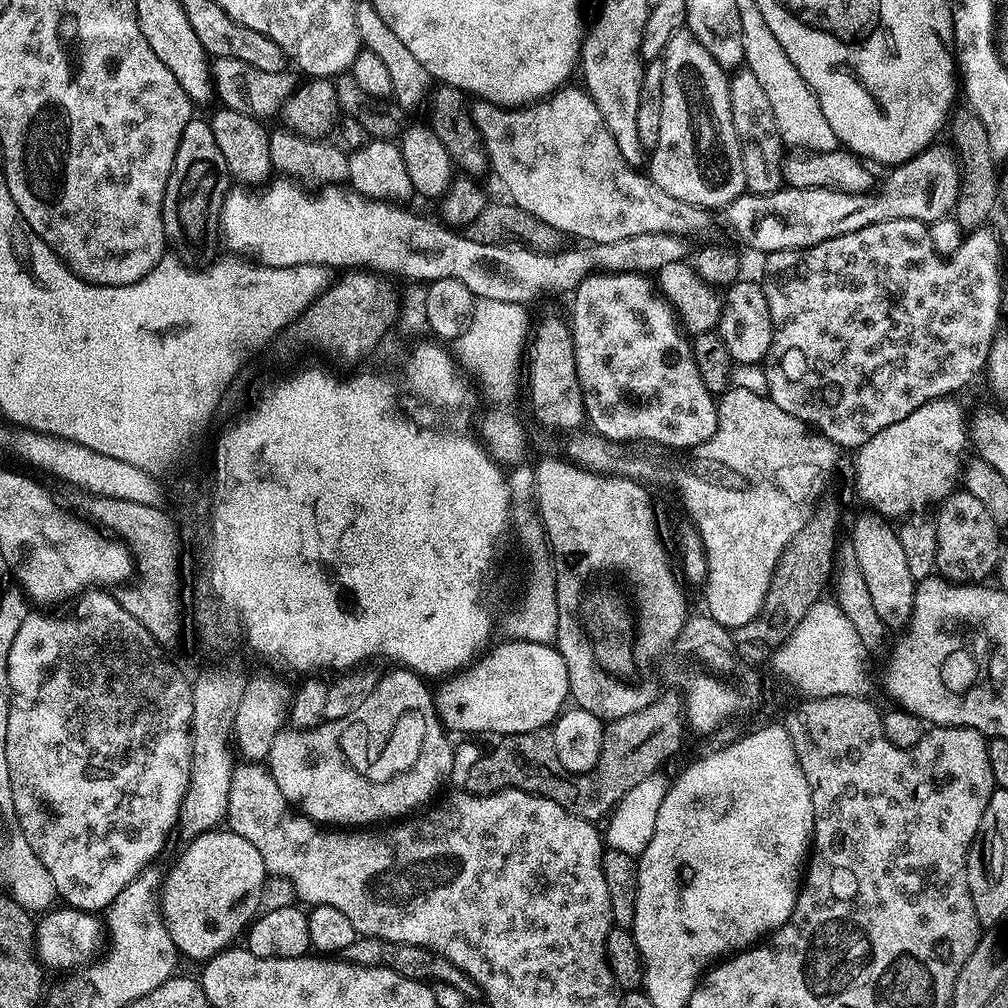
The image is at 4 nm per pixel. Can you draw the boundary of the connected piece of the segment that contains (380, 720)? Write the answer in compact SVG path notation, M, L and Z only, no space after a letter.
M395 671L380 681L377 679L362 706L358 706L358 710L354 710L354 714L345 720L323 722L305 732L298 732L288 726L276 733L266 767L274 782L278 782L282 798L286 798L301 816L336 830L364 830L369 826L384 826L419 813L433 803L432 795L444 783L449 783L454 744L448 741L449 733L440 723L433 689L428 689L424 685L427 683L414 672Z

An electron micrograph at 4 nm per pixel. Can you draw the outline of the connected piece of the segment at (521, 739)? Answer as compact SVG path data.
M654 703L638 710L638 714L628 714L626 718L611 721L604 730L600 761L590 772L570 772L565 768L561 749L560 752L556 749L551 731L503 737L497 748L489 752L487 749L480 760L474 762L470 778L466 778L462 785L463 791L472 796L490 796L507 788L521 788L523 792L535 792L558 802L558 806L578 818L603 821L625 794L634 790L638 782L657 775L660 767L683 746L685 725L660 724L660 707L659 703Z

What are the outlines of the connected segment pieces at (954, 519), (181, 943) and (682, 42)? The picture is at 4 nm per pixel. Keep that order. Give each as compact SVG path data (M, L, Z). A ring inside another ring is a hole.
M950 498L940 507L940 513L934 517L938 554L936 555L936 572L943 579L959 586L976 586L988 575L997 571L1002 545L1000 532L996 529L998 520L981 501L971 498L956 500Z
M210 830L194 836L182 860L165 881L162 890L164 924L181 957L193 956L203 962L233 947L245 935L246 929L256 919L264 903L264 890L270 873L262 862L262 854L231 830Z
M687 28L678 30L671 36L663 52L662 113L658 126L658 142L651 149L650 179L659 188L666 190L674 198L687 204L695 204L697 209L716 208L728 204L745 192L744 170L742 169L741 146L734 132L732 112L730 112L729 75L718 66L710 52Z

